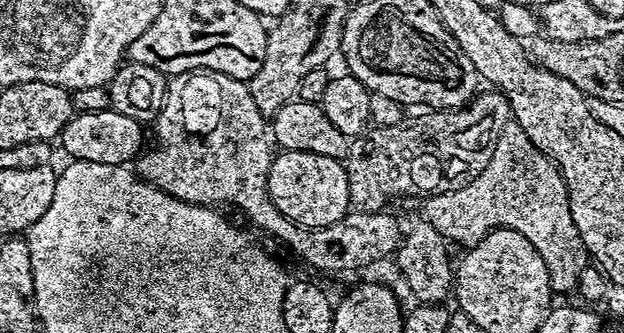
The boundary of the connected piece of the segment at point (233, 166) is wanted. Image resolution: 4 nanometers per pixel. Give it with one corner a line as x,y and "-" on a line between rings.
189,68
186,72
175,73
168,80
164,105
156,115
154,127
156,145
152,149
149,147
141,151
134,164
134,171
140,179
164,189
166,194
185,200
188,204
229,204
230,207
237,208
254,227
269,232
276,240
281,240
302,263
309,264
316,272
352,272
355,268
364,268
383,256
391,257
402,239
402,228
396,225
395,218
388,210
352,210
338,222
330,222
330,226
304,228
287,220
276,209
274,202
268,197
268,170
272,165
273,153
268,152
268,144
264,141
266,118
258,110
245,81
235,80
209,68

